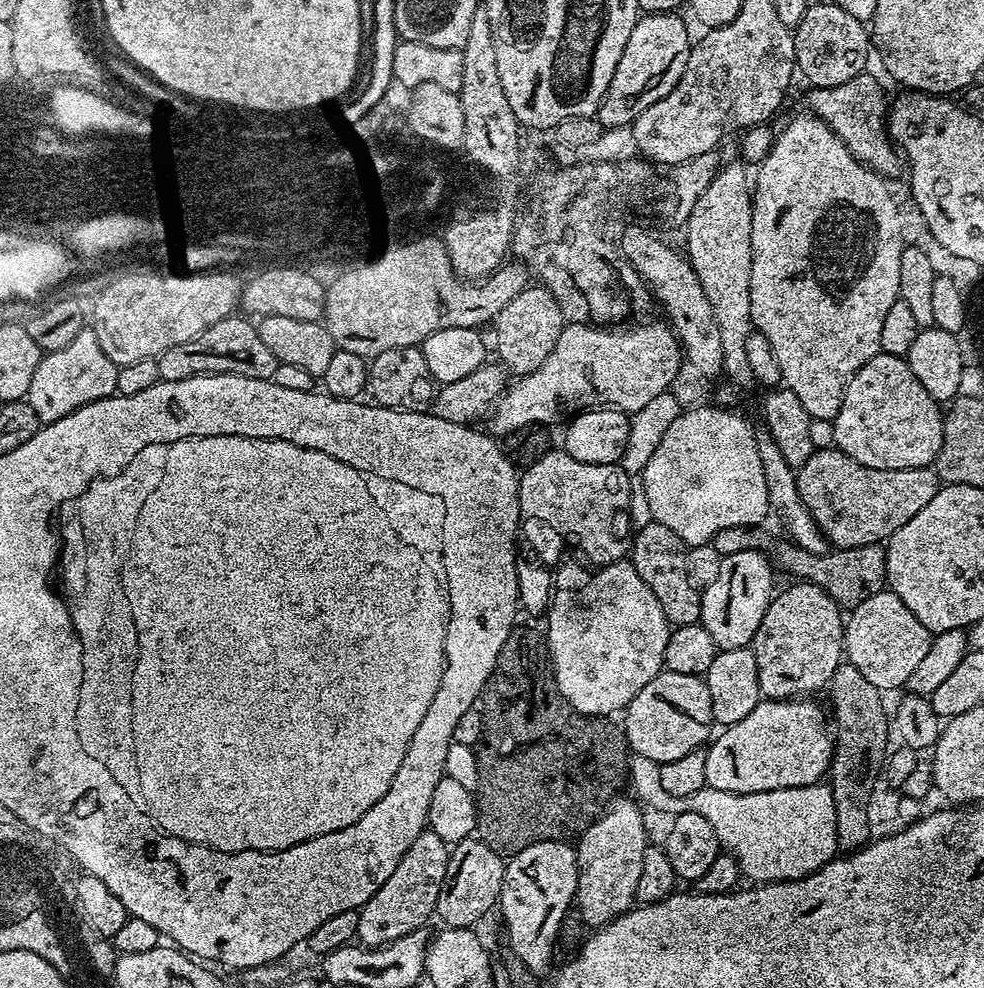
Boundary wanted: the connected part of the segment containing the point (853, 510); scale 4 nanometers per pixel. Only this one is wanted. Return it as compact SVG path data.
M835 446L815 449L812 456L806 458L804 465L796 472L796 480L798 494L805 503L806 510L813 516L814 522L833 549L853 548L887 541L898 530L902 530L902 526L906 526L906 522L910 522L914 514L921 512L942 486L940 475L936 473L935 467L878 470L870 466L862 466L862 462L854 462L854 458L850 458Z

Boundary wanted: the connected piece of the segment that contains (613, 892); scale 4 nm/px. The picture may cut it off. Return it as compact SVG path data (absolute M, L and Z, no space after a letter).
M617 798L604 809L603 814L586 831L579 833L575 841L578 882L574 904L577 909L580 907L580 916L589 924L589 929L603 928L611 920L616 920L623 912L633 907L638 890L638 878L642 874L642 858L650 846L648 832L644 829L643 814L645 815L641 805L635 799Z

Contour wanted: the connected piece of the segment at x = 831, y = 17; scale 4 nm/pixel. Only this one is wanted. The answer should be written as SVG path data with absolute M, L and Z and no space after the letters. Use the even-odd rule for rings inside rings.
M834 2L828 4L809 3L802 22L794 30L792 38L796 55L796 72L809 80L812 88L842 86L850 78L861 75L868 64L870 52L870 32L865 21L846 14L842 6Z

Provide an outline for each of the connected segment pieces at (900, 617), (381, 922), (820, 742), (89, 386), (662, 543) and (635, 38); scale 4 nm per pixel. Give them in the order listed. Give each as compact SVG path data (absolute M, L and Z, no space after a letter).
M890 590L874 594L847 613L844 625L844 654L847 663L858 668L870 686L903 689L910 674L922 662L932 645L933 633L906 610L906 602Z
M430 830L417 831L414 842L410 842L400 855L394 874L378 886L378 890L358 909L358 930L355 939L365 948L378 948L417 931L419 924L433 919L436 899L446 878L446 866L450 846L438 834Z
M797 698L794 700L765 700L761 699L758 706L754 706L754 710L750 710L750 714L746 714L746 718L742 718L742 722L737 724L729 724L723 729L724 732L720 737L717 735L715 739L707 745L706 748L706 785L714 790L722 790L723 792L765 792L766 790L782 790L783 788L805 788L811 784L817 783L821 779L820 776L829 771L829 748L830 744L824 741L824 720L820 717L820 708L808 698Z
M81 327L71 340L59 346L61 348L54 349L49 356L48 353L41 355L38 370L34 370L34 378L26 397L28 404L34 406L34 414L38 414L44 424L66 418L66 414L95 400L115 396L118 386L118 366L110 358L106 358L91 327Z
M650 523L639 529L630 540L630 559L634 570L654 590L662 614L666 614L669 625L694 624L700 619L700 592L686 578L687 551L682 538L674 534L669 527Z
M649 12L641 15L637 20L634 30L630 30L630 38L626 41L626 50L622 50L622 58L618 58L618 70L614 70L614 78L608 87L608 93L600 104L598 119L605 129L620 128L631 125L646 106L654 106L658 98L666 98L670 90L682 78L682 70L686 70L686 58L690 47L688 28L684 20L676 12Z

